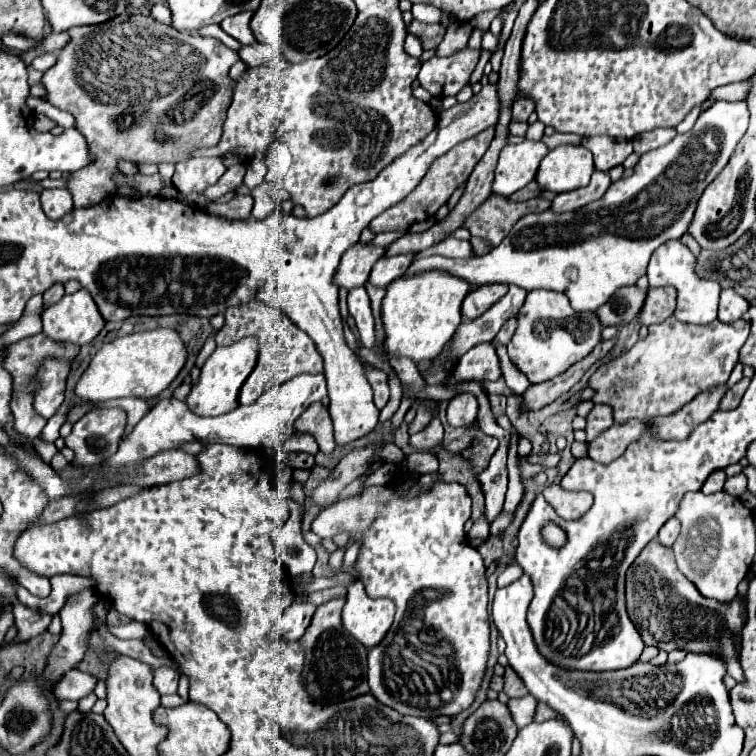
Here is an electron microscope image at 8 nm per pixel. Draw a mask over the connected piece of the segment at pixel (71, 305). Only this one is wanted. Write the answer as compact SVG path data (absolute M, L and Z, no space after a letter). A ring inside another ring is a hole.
M88 290L66 294L60 302L46 308L42 322L48 338L76 344L92 342L106 324Z

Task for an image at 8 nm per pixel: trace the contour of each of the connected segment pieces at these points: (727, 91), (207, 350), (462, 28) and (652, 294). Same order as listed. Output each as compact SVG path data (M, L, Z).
M746 80L746 82L740 82L740 84L722 86L720 90L714 90L712 96L714 98L720 98L720 100L728 100L728 102L740 102L740 100L746 100L748 98L748 94L746 94L748 90L750 90L750 84Z
M214 332L210 334L210 338L206 340L206 344L204 344L204 348L200 350L200 354L198 354L198 358L196 358L196 366L198 368L202 368L204 366L204 362L206 362L206 358L212 354L212 350L216 348L216 342L214 342Z
M454 22L446 30L446 36L444 36L442 44L436 48L436 56L450 56L450 54L466 48L470 32L472 32L472 24L470 22Z
M664 286L664 288L650 288L648 298L644 304L644 310L640 312L640 322L644 326L660 324L666 318L670 318L676 310L676 288Z

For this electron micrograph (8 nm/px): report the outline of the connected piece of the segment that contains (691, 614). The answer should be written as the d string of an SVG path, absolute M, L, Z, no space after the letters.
M652 540L640 556L634 560L634 564L628 568L626 574L626 604L628 604L628 616L632 618L634 626L638 628L642 640L646 646L656 646L658 650L672 652L672 650L688 650L688 652L706 652L706 648L734 648L732 632L742 630L742 602L736 598L728 604L718 604L716 600L704 598L696 586L676 568L674 554L670 548L664 548L658 540Z

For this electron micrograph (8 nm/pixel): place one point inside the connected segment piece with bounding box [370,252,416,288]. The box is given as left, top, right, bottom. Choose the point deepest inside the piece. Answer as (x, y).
(389, 268)

